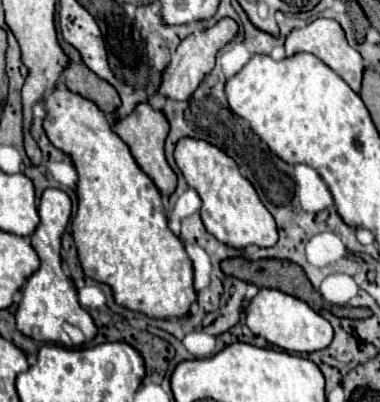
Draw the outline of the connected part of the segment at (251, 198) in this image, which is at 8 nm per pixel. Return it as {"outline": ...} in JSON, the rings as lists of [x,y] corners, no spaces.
{"outline":[[[181,139],[175,149],[175,161],[181,169],[189,187],[193,187],[201,201],[201,219],[205,229],[221,243],[245,249],[247,245],[273,247],[277,243],[277,227],[271,213],[265,209],[253,185],[239,173],[237,165],[229,155],[217,151],[217,147],[199,139]]]}

